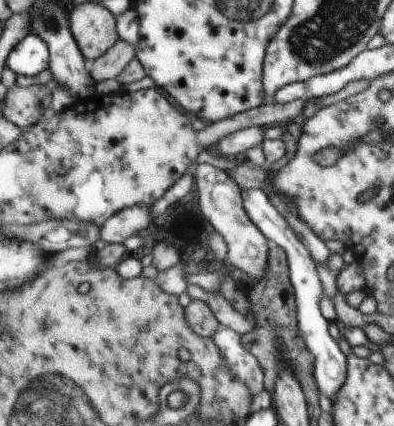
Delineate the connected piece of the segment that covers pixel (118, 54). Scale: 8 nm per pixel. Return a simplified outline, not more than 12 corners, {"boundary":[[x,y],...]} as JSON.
{"boundary":[[118,39],[88,62],[92,79],[116,78],[134,57],[128,42]]}

